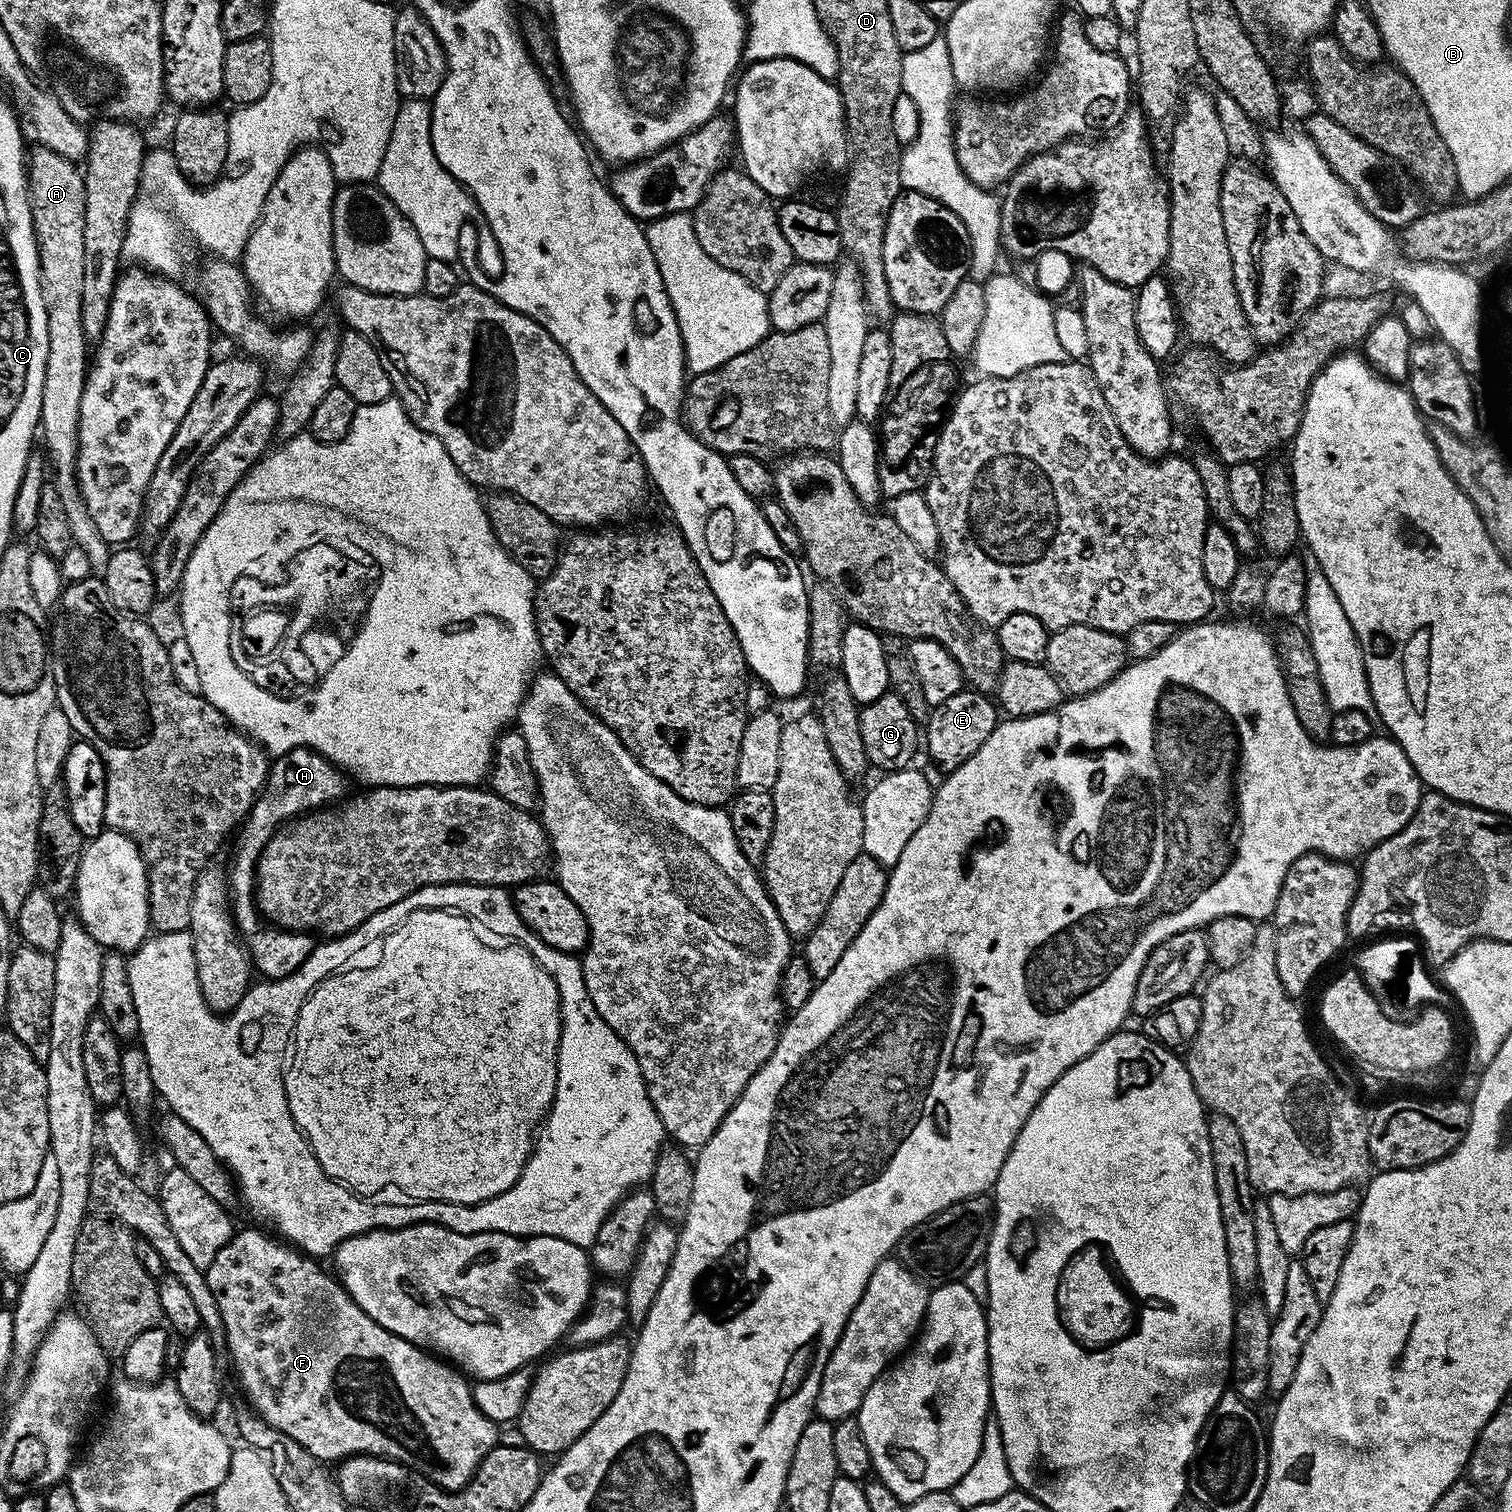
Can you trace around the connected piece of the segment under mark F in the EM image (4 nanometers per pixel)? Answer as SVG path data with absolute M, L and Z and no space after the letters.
M244 1228L235 1233L231 1240L218 1250L214 1262L206 1270L210 1294L214 1294L214 1302L218 1302L218 1310L222 1314L224 1323L224 1338L226 1352L236 1359L240 1367L240 1384L248 1395L251 1411L262 1417L274 1430L294 1438L298 1446L310 1450L310 1454L317 1456L321 1462L339 1462L346 1456L384 1456L388 1460L397 1460L400 1464L415 1466L420 1473L433 1484L443 1488L445 1492L458 1492L472 1480L476 1467L490 1454L492 1448L498 1444L498 1426L478 1406L472 1397L472 1384L451 1363L429 1354L425 1349L412 1344L408 1340L396 1336L390 1330L378 1326L374 1318L367 1316L344 1289L343 1284L335 1275L323 1272L313 1257L289 1246L287 1243L271 1240L264 1232L256 1228Z

